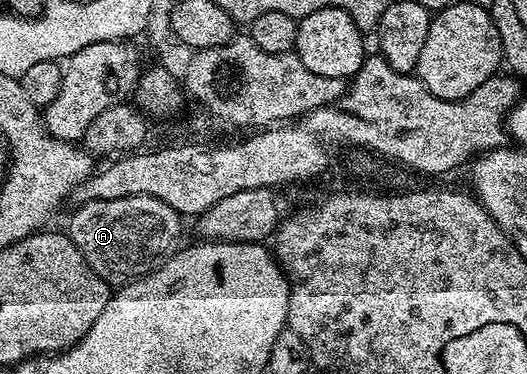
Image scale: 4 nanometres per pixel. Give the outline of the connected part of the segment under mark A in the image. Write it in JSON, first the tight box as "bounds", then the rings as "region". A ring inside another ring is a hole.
{"bounds":[67,197,182,287],"region":[[[154,197],[86,201],[69,217],[67,235],[83,251],[83,259],[110,286],[120,287],[167,263],[181,241],[182,214]]]}

